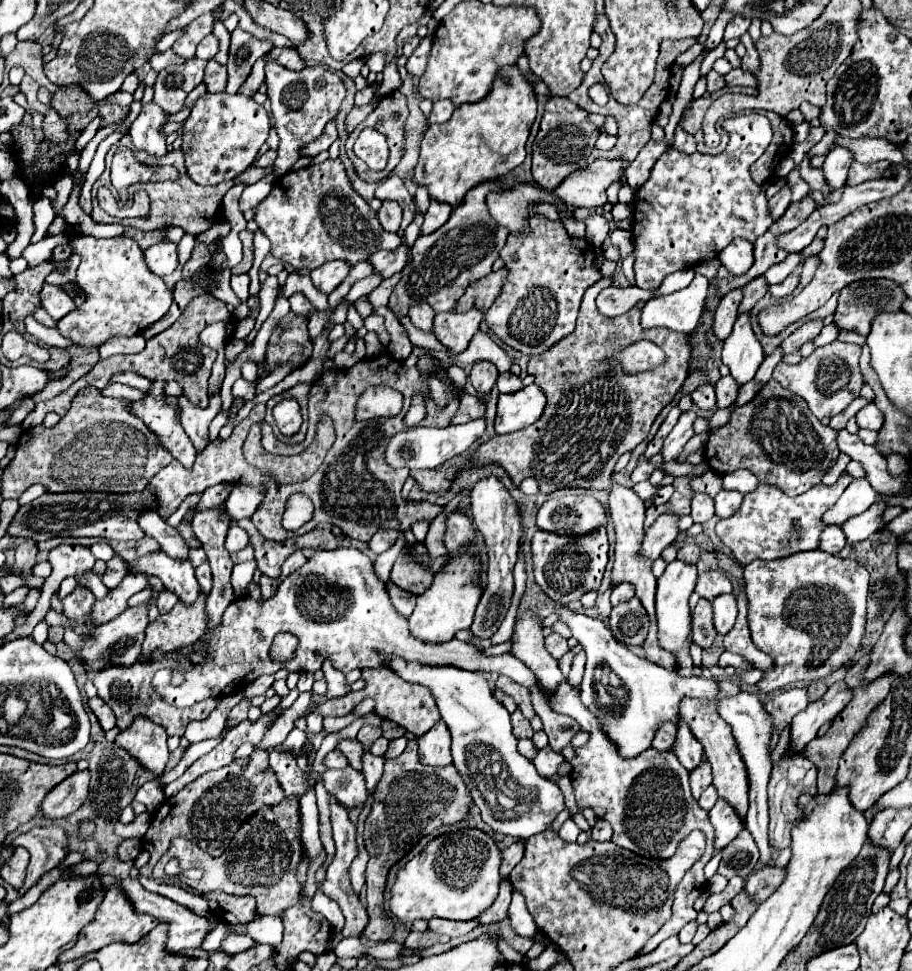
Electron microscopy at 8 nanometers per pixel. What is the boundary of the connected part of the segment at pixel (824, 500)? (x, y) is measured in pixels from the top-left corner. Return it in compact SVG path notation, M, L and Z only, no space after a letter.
M851 460L846 469L846 475L839 477L835 485L815 485L803 495L789 497L779 487L769 483L759 483L757 489L745 493L739 511L727 519L717 521L717 535L723 545L731 551L731 555L741 561L743 565L751 563L753 559L779 559L799 551L811 551L819 547L819 537L825 529L823 513L829 511L839 495L845 491L849 481L853 478L865 477L865 471L860 463Z

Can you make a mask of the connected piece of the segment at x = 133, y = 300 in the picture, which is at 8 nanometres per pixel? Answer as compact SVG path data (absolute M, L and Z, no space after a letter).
M81 235L71 239L69 245L73 253L81 257L77 285L85 291L85 301L59 319L57 329L63 337L71 339L75 347L99 351L99 347L113 337L143 333L167 313L173 301L173 291L147 267L141 247L131 237L97 239Z

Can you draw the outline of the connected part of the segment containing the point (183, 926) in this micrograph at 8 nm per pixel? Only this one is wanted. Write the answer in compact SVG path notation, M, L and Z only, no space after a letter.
M127 877L127 881L117 881L117 885L125 891L125 895L133 901L133 907L139 911L139 913L149 913L153 917L157 917L159 921L167 921L171 925L169 929L169 939L167 939L167 951L181 951L181 949L197 949L201 947L201 943L205 941L207 933L209 933L209 927L211 927L211 921L193 913L191 909L163 897L163 895L157 895L157 893L151 893L147 891L137 879L131 879Z

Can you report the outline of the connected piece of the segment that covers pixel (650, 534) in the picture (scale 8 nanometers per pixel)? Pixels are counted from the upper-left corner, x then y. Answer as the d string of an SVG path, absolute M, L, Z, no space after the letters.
M673 513L661 515L661 517L645 531L645 539L643 539L643 543L641 543L639 555L641 555L641 557L647 557L647 559L657 559L657 557L663 553L663 549L675 541L677 535L679 535L677 515L673 515Z

